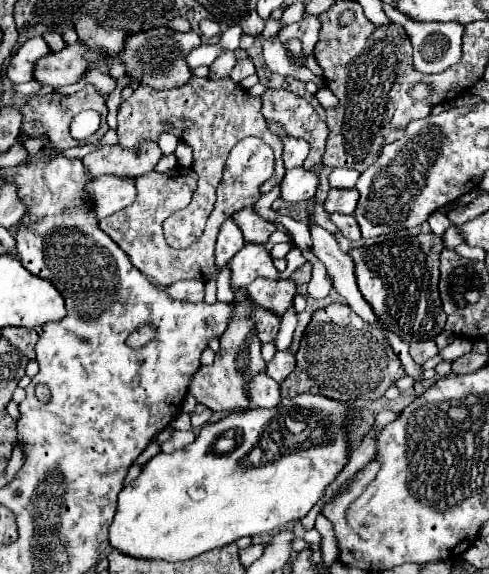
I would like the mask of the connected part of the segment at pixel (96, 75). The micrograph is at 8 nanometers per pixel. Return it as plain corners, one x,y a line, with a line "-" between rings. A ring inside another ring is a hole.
91,67
77,83
59,87
59,89
55,89
55,91
57,91
57,93
75,93
75,91
81,91
87,83
91,83
91,85
95,86
95,88
105,97
114,91
116,87
116,83
113,79
108,75
103,75
103,73
98,69
95,69
95,67

